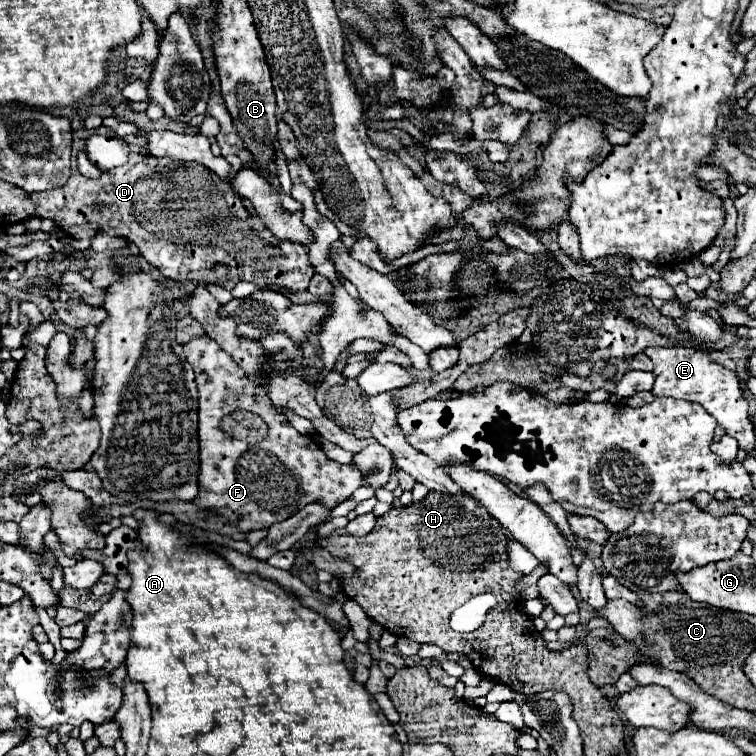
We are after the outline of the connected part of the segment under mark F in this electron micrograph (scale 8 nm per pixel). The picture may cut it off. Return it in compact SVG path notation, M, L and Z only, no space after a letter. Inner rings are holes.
M200 336L192 338L190 342L184 344L184 356L188 364L196 372L196 384L198 384L198 438L200 438L200 494L194 498L194 504L206 512L214 512L218 516L224 516L232 526L240 528L244 534L254 532L254 530L266 530L274 522L282 522L302 510L304 506L318 502L326 508L338 506L344 498L352 496L356 488L360 488L362 474L356 466L350 464L338 464L330 460L324 450L314 442L312 436L304 436L296 432L288 420L276 412L272 406L266 390L258 386L256 382L250 382L246 372L226 354L212 338ZM244 408L254 414L258 414L270 428L268 436L260 444L246 444L238 442L234 438L228 438L224 432L220 432L220 420L222 416Z

